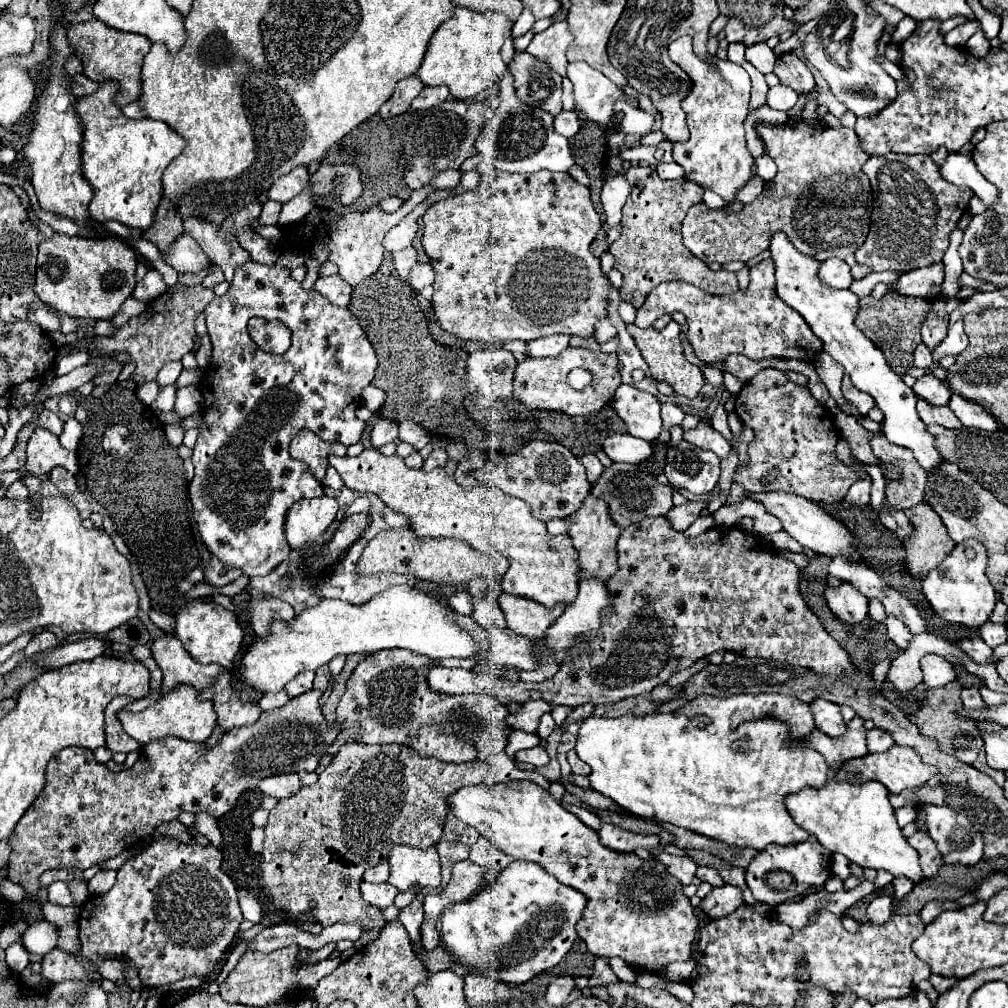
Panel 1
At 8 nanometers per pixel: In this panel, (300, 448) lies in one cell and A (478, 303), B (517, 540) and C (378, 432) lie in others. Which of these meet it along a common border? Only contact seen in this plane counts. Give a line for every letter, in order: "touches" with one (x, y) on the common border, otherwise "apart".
A: apart
B: touches (335, 455)
C: apart

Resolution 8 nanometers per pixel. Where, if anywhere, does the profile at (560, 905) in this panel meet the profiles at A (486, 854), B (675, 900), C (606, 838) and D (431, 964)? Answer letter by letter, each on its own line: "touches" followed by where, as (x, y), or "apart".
A: touches (506, 866)
B: touches (560, 883)
C: apart
D: touches (447, 952)

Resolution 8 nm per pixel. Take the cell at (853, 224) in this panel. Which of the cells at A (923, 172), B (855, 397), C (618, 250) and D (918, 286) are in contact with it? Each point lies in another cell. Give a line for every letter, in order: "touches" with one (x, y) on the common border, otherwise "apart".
A: touches (869, 223)
B: apart
C: touches (681, 237)
D: apart

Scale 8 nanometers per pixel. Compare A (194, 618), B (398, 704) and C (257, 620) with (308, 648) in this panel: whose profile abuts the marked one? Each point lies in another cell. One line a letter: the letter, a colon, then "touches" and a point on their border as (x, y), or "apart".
A: touches (237, 661)
B: touches (406, 649)
C: touches (272, 620)

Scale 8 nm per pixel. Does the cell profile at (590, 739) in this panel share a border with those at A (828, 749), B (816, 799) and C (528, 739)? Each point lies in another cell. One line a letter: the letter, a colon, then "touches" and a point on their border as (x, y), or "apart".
A: touches (818, 751)
B: touches (788, 810)
C: apart

